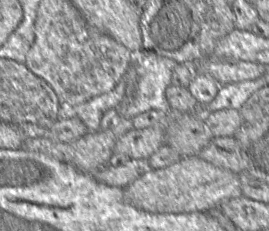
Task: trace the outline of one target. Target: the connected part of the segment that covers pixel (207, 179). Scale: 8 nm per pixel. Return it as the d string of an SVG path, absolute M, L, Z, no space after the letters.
M199 156L181 158L168 167L144 170L124 188L124 200L135 208L157 214L207 212L223 201L242 196L240 175L217 167Z

